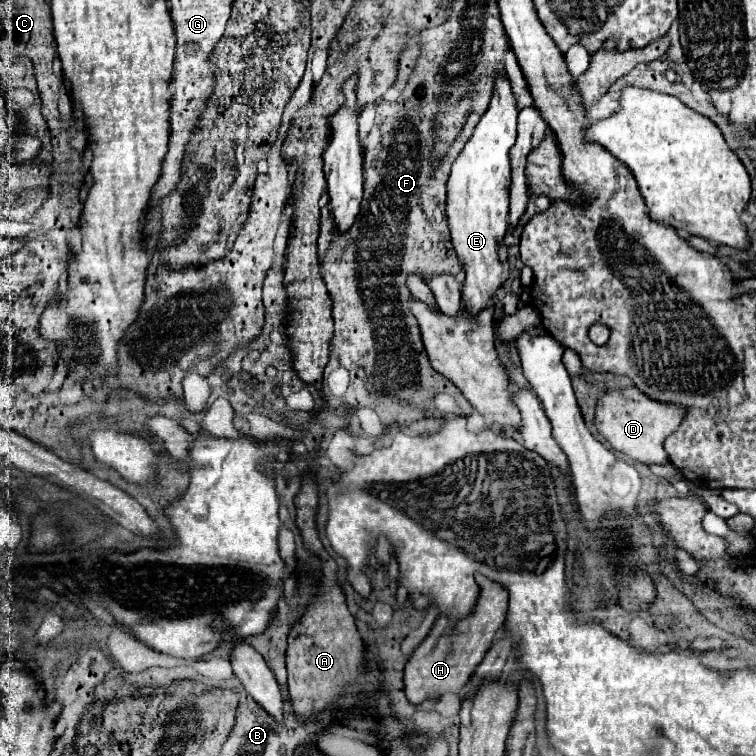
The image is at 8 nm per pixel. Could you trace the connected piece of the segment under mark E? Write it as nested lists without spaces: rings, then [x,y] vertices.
[[[496,72],[490,104],[474,128],[474,134],[452,164],[446,182],[446,218],[450,238],[460,264],[466,266],[466,282],[462,296],[468,304],[468,314],[490,306],[490,296],[508,278],[508,260],[504,234],[508,228],[508,186],[510,186],[510,148],[516,142],[518,96],[514,94],[508,76]]]

